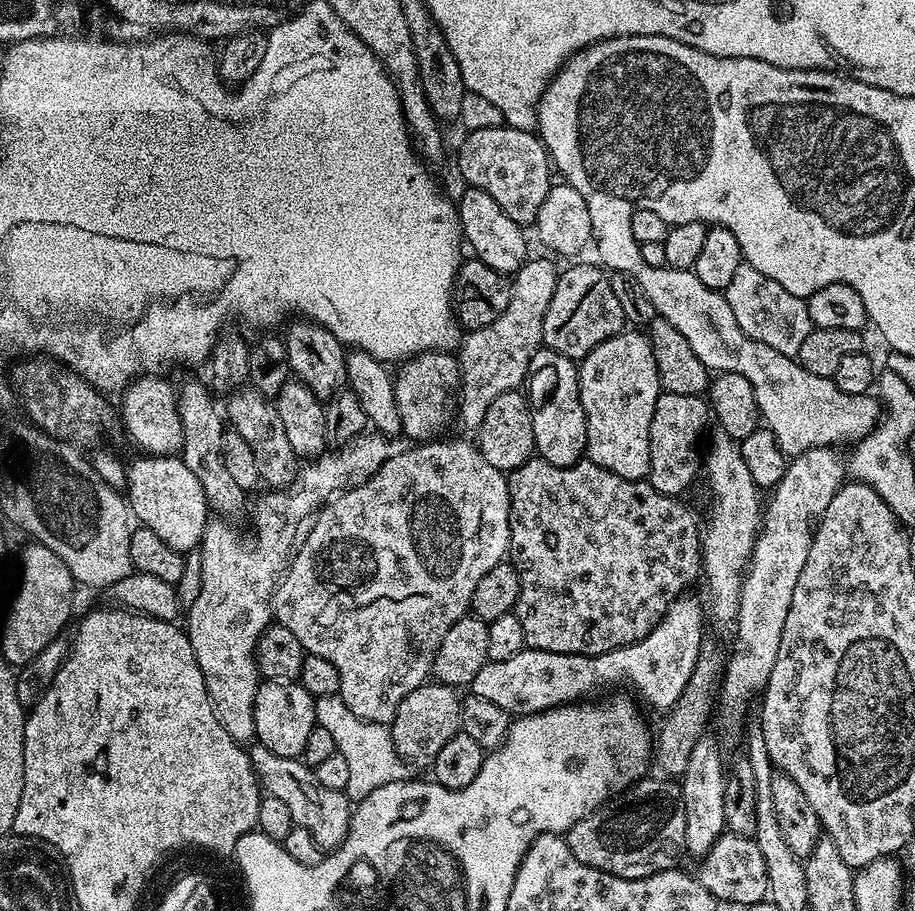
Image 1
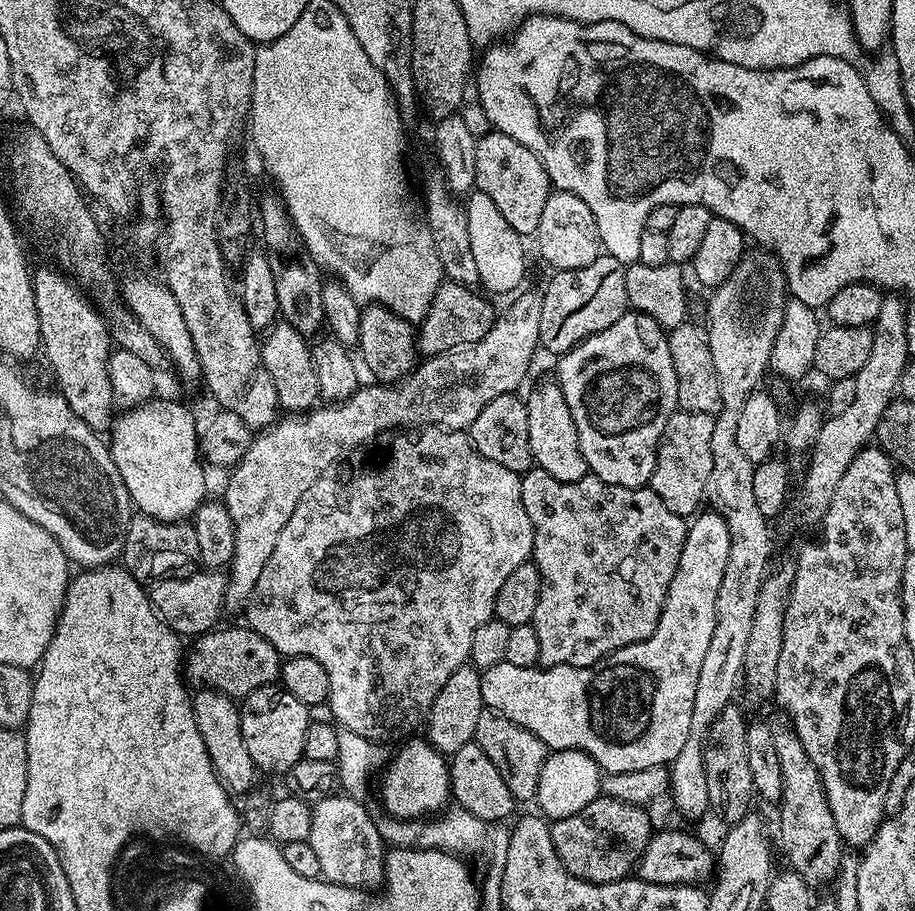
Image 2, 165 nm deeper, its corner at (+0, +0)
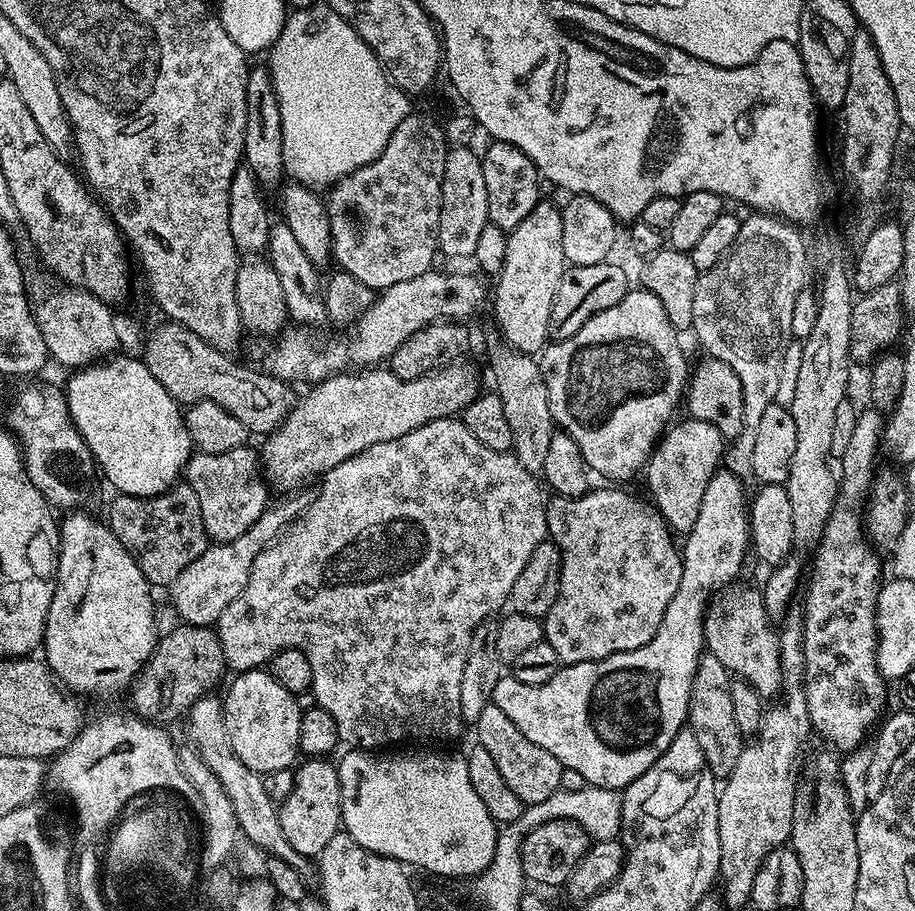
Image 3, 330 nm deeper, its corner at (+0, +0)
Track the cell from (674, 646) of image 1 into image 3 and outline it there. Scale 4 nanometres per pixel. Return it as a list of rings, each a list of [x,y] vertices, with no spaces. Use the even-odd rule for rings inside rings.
[[[721,470],[710,478],[710,486],[706,486],[706,494],[702,498],[702,507],[698,509],[698,519],[682,540],[682,582],[678,582],[678,594],[670,598],[670,606],[666,606],[666,614],[662,617],[662,626],[658,626],[658,634],[646,642],[646,646],[638,646],[638,650],[626,650],[622,654],[614,654],[605,660],[566,664],[561,666],[558,674],[550,678],[550,682],[542,682],[542,686],[526,686],[526,682],[518,682],[510,674],[501,675],[498,686],[494,686],[492,703],[530,738],[537,746],[542,746],[564,769],[569,768],[582,774],[585,785],[593,788],[615,788],[623,790],[630,782],[634,782],[674,742],[674,738],[687,725],[688,707],[690,706],[690,690],[694,686],[694,674],[698,670],[700,657],[705,655],[704,647],[704,614],[710,607],[710,601],[721,590],[729,587],[732,580],[740,572],[745,556],[750,550],[748,535],[749,497],[744,496],[745,481],[739,480],[734,473]]]

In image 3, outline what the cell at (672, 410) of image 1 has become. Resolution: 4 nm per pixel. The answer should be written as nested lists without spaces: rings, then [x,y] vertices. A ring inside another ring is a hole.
[[[691,418],[683,419],[677,419],[659,437],[646,465],[648,492],[653,500],[651,503],[664,523],[676,534],[687,534],[694,526],[698,519],[698,509],[702,507],[702,498],[706,494],[706,486],[710,486],[710,478],[721,471],[726,451],[725,438],[718,434],[718,430],[714,430],[714,426]]]

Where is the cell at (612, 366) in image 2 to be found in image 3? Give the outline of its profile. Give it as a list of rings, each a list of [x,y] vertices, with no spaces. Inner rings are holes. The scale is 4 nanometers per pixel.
[[[640,286],[637,292],[629,290],[618,306],[594,314],[594,318],[590,318],[582,330],[570,334],[570,338],[552,340],[539,353],[538,363],[546,382],[546,398],[550,398],[553,425],[574,438],[589,469],[595,475],[597,472],[605,476],[608,479],[605,481],[624,482],[620,480],[630,479],[639,468],[641,471],[662,429],[673,419],[672,411],[679,400],[681,403],[690,370],[679,339],[670,318],[666,318],[666,310],[662,310],[662,302]]]

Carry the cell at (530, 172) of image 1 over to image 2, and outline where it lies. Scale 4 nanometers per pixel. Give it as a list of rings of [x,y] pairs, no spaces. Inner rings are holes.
[[[491,130],[477,139],[474,150],[474,178],[475,190],[482,191],[494,202],[499,213],[520,236],[528,238],[536,233],[542,210],[545,209],[548,196],[554,191],[554,185],[546,174],[546,166],[542,166],[534,150],[526,150],[522,142],[514,142],[510,134]]]

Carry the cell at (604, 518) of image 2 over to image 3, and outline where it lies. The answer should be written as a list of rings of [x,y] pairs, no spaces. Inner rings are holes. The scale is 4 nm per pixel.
[[[604,486],[608,488],[593,487],[585,496],[558,496],[553,495],[546,504],[546,522],[548,523],[548,534],[553,544],[558,546],[560,557],[562,558],[562,570],[560,571],[560,581],[558,582],[558,598],[554,598],[554,606],[542,617],[544,626],[544,639],[550,646],[554,646],[554,651],[558,654],[561,665],[581,664],[582,662],[596,662],[605,660],[608,656],[622,654],[626,650],[638,650],[638,646],[646,646],[654,634],[658,634],[658,626],[662,626],[662,617],[666,614],[666,606],[670,606],[670,598],[678,594],[678,582],[682,582],[682,559],[681,549],[672,539],[673,533],[670,531],[664,519],[661,518],[655,507],[643,504],[640,500],[635,500],[628,493],[623,492],[620,486]]]

